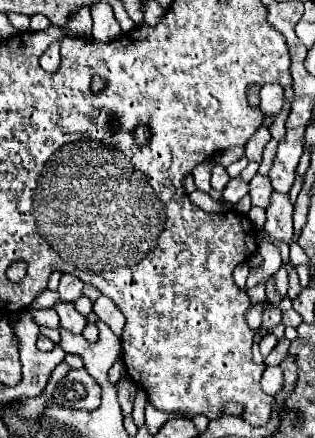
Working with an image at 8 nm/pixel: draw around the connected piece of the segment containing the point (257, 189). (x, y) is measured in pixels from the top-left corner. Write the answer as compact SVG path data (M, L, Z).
M256 175L250 181L250 199L252 199L252 205L254 207L268 207L272 191L274 189L270 185L270 179L264 177L264 175Z

